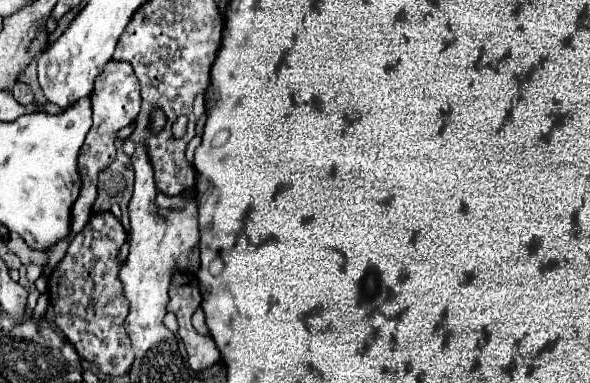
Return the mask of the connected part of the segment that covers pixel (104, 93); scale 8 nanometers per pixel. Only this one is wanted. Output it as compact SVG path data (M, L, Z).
M110 60L98 74L90 98L92 98L92 108L94 108L94 126L90 128L86 142L78 156L78 170L82 176L82 192L72 206L72 232L66 240L58 242L50 252L46 252L50 262L44 270L44 276L48 276L54 270L54 266L64 258L72 236L76 236L88 224L88 220L92 216L92 204L96 202L96 196L98 196L98 174L102 170L106 170L114 162L114 156L116 156L116 132L120 128L132 124L140 112L140 82L138 82L136 74L132 72L132 66L128 62Z

